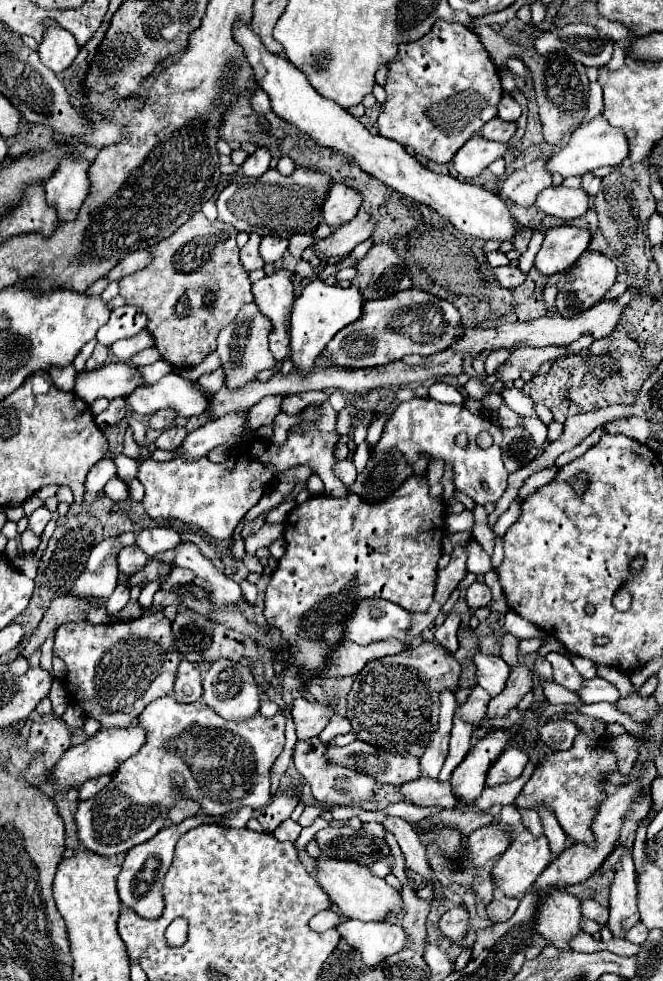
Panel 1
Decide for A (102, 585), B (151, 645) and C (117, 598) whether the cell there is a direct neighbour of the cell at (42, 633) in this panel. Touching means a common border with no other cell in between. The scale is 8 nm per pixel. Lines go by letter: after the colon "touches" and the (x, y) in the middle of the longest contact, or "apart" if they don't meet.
A: touches (80, 598)
B: touches (80, 620)
C: touches (106, 614)

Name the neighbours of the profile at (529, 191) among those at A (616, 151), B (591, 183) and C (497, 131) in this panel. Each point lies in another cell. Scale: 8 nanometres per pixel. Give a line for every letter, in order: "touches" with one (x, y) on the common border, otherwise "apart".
A: touches (545, 167)
B: apart
C: apart

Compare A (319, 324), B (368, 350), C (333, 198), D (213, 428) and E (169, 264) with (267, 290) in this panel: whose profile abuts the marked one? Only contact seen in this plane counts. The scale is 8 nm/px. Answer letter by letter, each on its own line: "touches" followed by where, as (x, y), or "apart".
A: touches (291, 312)
B: apart
C: apart
D: apart
E: touches (252, 293)

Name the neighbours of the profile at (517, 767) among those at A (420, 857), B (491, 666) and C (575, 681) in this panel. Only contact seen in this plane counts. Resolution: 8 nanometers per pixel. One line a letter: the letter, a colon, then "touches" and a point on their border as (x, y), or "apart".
A: apart
B: apart
C: apart

